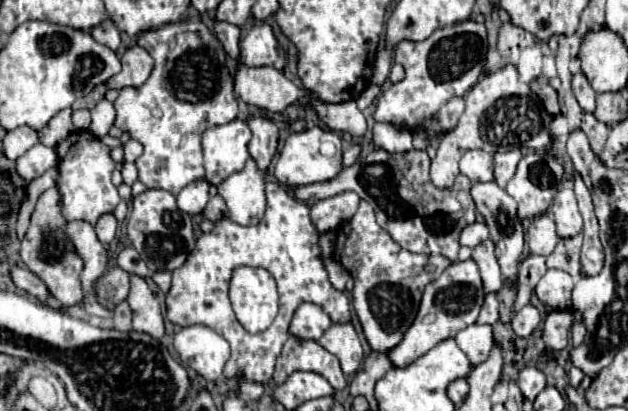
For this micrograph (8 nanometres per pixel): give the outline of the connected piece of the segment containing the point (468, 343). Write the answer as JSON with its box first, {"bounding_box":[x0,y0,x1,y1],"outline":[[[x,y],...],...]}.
{"bounding_box":[455,325,493,365],"outline":[[[471,325],[457,333],[455,337],[459,349],[469,357],[471,365],[479,365],[487,359],[491,347],[493,347],[493,333],[491,325]]]}

